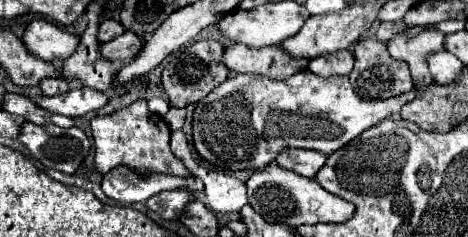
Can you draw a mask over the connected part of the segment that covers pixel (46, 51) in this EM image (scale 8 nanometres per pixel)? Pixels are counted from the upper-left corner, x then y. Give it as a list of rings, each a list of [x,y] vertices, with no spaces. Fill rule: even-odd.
[[[37,19],[33,23],[29,23],[25,35],[23,35],[23,43],[27,45],[27,49],[49,61],[55,63],[59,59],[67,59],[69,55],[73,55],[73,51],[79,45],[79,37],[57,27],[51,21],[45,19]]]

